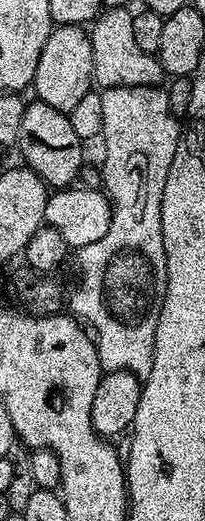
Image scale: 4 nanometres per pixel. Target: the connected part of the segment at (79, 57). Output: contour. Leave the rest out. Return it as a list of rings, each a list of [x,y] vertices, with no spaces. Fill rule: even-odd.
[[[54,26],[47,37],[47,45],[43,45],[43,54],[39,57],[39,69],[35,69],[32,90],[37,90],[36,98],[42,103],[51,105],[51,109],[59,109],[68,113],[75,109],[76,103],[94,86],[92,65],[92,41],[90,32],[84,26]]]

